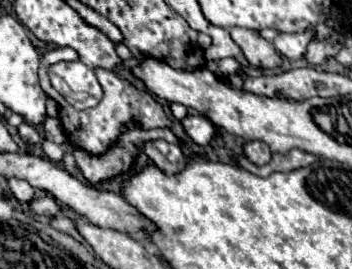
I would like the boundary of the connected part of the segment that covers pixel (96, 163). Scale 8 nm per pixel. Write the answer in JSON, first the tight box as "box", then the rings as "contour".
{"box":[73,129,183,185],"contour":[[[129,129],[127,133],[121,135],[119,143],[111,147],[105,155],[93,157],[85,153],[83,149],[75,149],[73,157],[85,175],[85,179],[91,185],[99,185],[103,181],[109,181],[121,173],[127,173],[137,159],[139,151],[143,149],[143,141],[157,141],[165,139],[167,143],[183,145],[179,137],[175,137],[169,129],[151,129],[151,131],[141,131],[141,129]]]}

